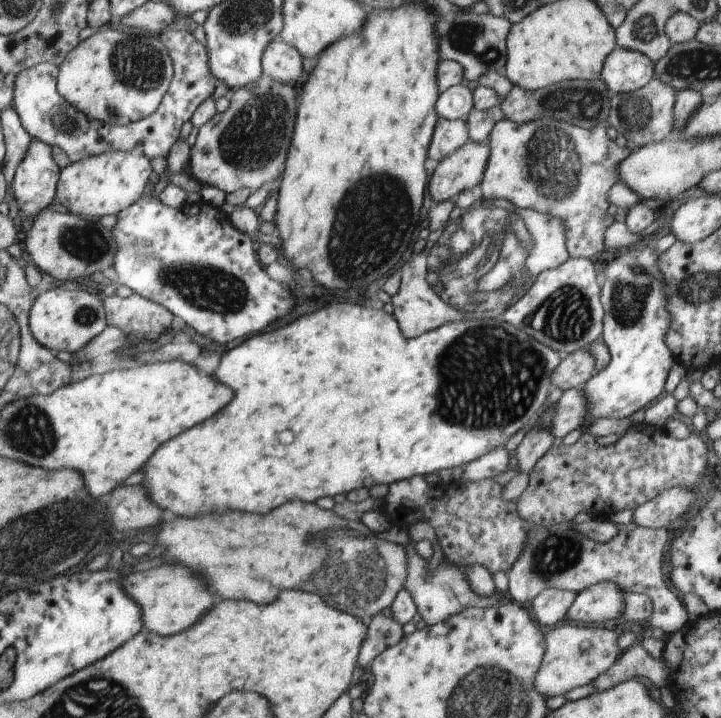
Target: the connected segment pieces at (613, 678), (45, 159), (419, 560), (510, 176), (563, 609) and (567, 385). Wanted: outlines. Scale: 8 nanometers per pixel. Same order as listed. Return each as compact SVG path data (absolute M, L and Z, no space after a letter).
M640 641L634 643L634 646L622 652L617 658L617 661L606 670L606 672L600 674L591 684L594 686L594 691L606 690L628 679L638 678L638 676L643 678L647 676L650 678L650 682L652 682L654 686L658 686L658 688L667 686L668 676L670 676L670 670L668 670L668 666L666 666L666 662L663 662L663 658L655 659L647 654L646 650L642 648Z
M32 138L26 156L18 164L10 182L10 192L19 212L34 216L54 200L60 168L50 143Z
M414 542L405 545L405 554L408 554L408 576L404 583L404 588L410 592L417 612L426 621L427 625L435 625L444 622L452 616L458 614L459 610L470 607L488 608L498 604L502 593L496 592L492 596L478 596L470 590L470 584L466 580L466 574L462 567L457 565L446 566L440 563L436 570L428 570L429 560L424 560L414 549Z
M550 116L516 124L504 118L494 125L488 138L490 154L480 190L487 200L504 198L519 211L534 209L550 216L562 218L566 228L566 248L570 257L589 259L604 250L604 232L613 223L614 218L606 210L608 190L618 182L618 166L629 154L633 145L619 146L606 134L607 127L598 125L586 130L580 126L554 120Z
M543 589L527 606L533 620L538 624L541 626L556 626L558 622L567 618L576 595L576 592L570 592L570 590Z
M587 348L576 350L576 352L563 356L556 370L549 378L552 388L568 390L581 388L595 375L594 356Z

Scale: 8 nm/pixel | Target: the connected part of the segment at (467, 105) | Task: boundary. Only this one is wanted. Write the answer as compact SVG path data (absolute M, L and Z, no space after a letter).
M464 84L441 92L436 101L437 116L448 120L466 119L470 111L475 108L472 93Z

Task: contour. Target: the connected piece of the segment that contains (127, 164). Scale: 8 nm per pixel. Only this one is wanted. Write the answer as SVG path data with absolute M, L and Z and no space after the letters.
M139 149L130 152L110 151L95 157L85 157L82 161L74 161L64 167L56 200L66 206L66 210L72 210L72 214L80 214L88 220L122 213L122 210L134 205L142 196L150 174L152 166Z

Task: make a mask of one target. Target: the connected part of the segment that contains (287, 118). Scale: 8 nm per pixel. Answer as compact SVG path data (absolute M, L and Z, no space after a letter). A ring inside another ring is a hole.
M264 75L252 84L234 91L227 110L216 113L198 131L196 142L189 150L189 174L200 185L214 186L226 192L226 166L238 174L260 174L270 168L272 176L282 174L284 160L292 142L296 122L298 96L292 86ZM276 166L276 170L274 170Z

